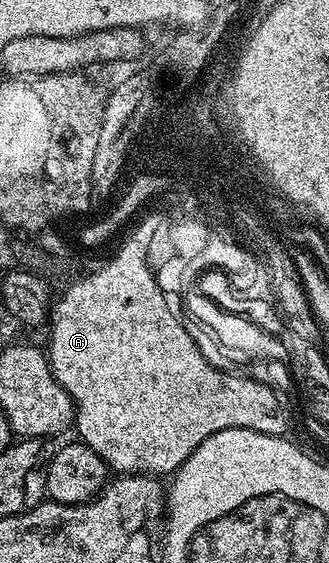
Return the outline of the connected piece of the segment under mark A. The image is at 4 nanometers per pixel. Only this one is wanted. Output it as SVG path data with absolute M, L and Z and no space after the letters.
M155 275L149 280L144 280L142 288L86 288L77 286L64 297L63 304L56 311L55 336L53 337L53 347L46 353L48 365L52 367L52 373L56 381L66 390L66 394L72 399L74 409L74 432L77 432L79 439L98 458L102 458L109 469L116 474L149 474L148 472L165 472L171 474L194 454L194 450L210 434L218 434L218 430L230 430L231 428L245 428L246 430L258 430L262 434L271 436L284 436L290 428L290 401L282 398L279 391L268 384L263 384L251 375L239 376L236 372L223 372L220 368L215 368L206 357L200 353L200 348L196 345L194 337L188 333L188 328L176 317L174 309L168 305L168 300L164 297L164 292L160 289L159 279Z

